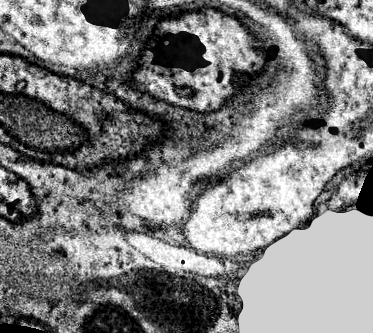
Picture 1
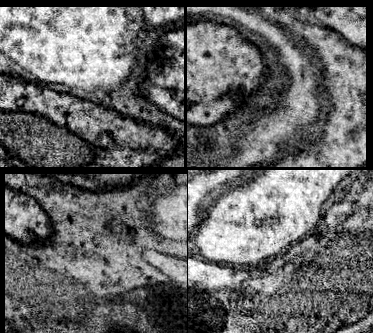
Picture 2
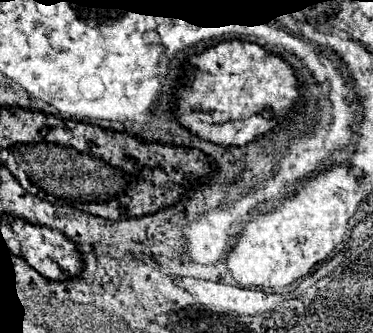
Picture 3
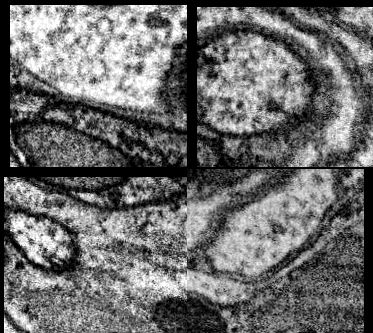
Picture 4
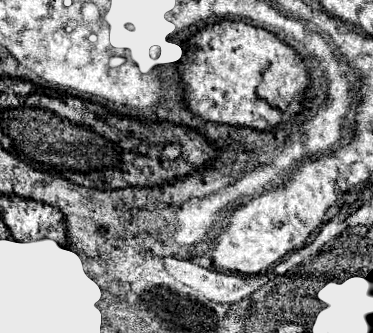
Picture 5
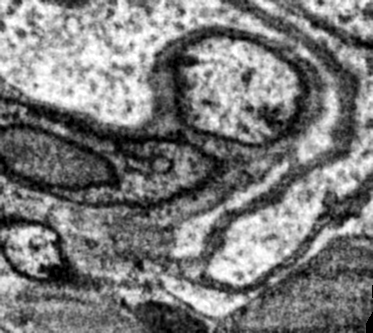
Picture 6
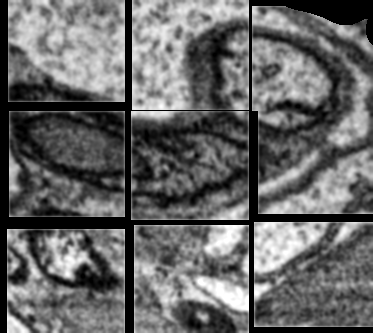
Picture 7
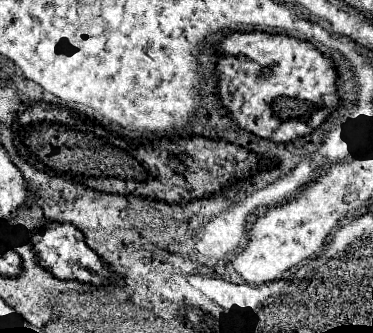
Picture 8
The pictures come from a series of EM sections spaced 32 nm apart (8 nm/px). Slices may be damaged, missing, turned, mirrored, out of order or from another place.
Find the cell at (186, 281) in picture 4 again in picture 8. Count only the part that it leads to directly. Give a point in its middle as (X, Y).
(242, 299)

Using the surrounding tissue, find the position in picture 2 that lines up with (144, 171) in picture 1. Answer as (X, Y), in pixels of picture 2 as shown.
(152, 186)

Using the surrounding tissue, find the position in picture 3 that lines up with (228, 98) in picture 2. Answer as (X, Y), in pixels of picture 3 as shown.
(255, 116)

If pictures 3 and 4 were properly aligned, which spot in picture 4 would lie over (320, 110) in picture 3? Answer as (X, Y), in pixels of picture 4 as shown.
(320, 103)

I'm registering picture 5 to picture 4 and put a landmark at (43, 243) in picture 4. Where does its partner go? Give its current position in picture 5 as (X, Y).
(29, 222)

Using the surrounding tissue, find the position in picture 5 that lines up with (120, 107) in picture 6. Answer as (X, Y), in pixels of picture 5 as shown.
(134, 92)

